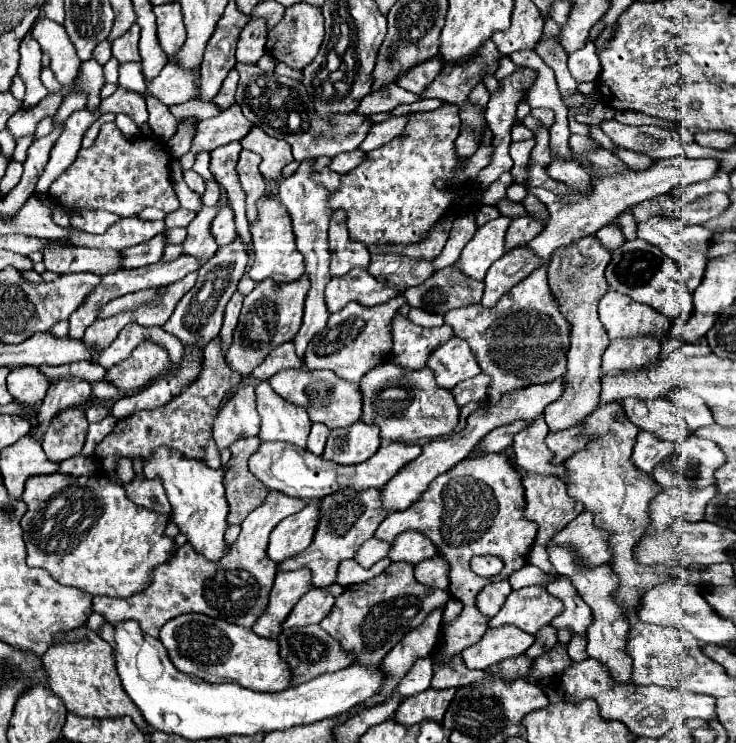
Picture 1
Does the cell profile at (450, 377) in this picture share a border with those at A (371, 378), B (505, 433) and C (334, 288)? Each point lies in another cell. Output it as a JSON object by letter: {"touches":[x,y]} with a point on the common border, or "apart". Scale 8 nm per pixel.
{"A":{"touches":[435,379]},"B":"apart","C":"apart"}

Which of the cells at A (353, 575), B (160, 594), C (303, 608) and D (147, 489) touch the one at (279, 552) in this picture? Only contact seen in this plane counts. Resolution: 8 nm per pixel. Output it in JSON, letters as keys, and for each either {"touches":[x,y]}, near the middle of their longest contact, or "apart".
{"A":"apart","B":{"touches":[273,530]},"C":"apart","D":"apart"}

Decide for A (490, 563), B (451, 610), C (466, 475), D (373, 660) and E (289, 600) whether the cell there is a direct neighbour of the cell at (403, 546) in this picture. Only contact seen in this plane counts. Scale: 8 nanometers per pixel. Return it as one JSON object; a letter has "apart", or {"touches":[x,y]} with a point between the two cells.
{"A":"apart","B":"apart","C":{"touches":[419,533]},"D":{"touches":[404,561]},"E":"apart"}

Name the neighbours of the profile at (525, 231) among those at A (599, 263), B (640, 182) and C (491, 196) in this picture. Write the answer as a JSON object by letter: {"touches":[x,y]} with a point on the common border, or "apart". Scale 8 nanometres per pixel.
{"A":"apart","B":{"touches":[537,234]},"C":"apart"}

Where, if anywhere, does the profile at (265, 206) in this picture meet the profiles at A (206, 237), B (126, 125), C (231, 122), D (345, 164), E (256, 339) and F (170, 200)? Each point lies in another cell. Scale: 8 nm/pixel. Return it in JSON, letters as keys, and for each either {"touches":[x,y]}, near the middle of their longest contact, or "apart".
{"A":"apart","B":"apart","C":"apart","D":"apart","E":{"touches":[278,281]},"F":"apart"}

